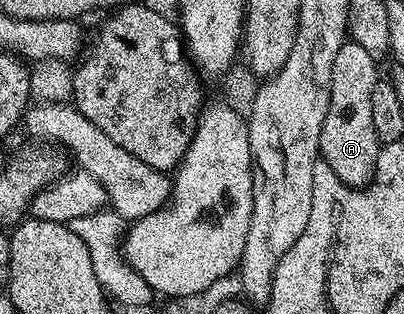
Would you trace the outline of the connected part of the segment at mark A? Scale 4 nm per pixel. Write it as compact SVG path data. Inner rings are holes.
M351 40L339 47L331 67L331 103L323 119L319 157L331 171L335 171L335 175L339 175L339 179L343 179L343 183L354 187L364 187L373 180L377 156L383 148L371 124L371 91L379 79L377 69L378 62L367 55L364 47Z

